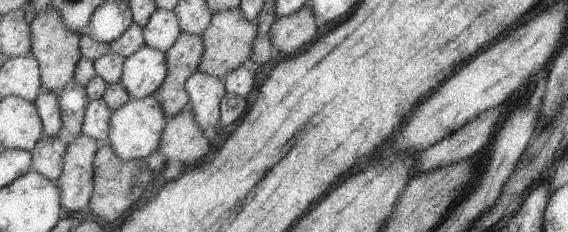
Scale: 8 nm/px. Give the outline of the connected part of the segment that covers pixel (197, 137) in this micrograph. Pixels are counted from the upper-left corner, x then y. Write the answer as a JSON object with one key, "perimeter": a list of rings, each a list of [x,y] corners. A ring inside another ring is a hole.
{"perimeter":[[[189,108],[174,117],[168,117],[168,126],[161,137],[159,153],[166,157],[166,163],[199,163],[211,149],[209,139],[203,135],[197,115]]]}

